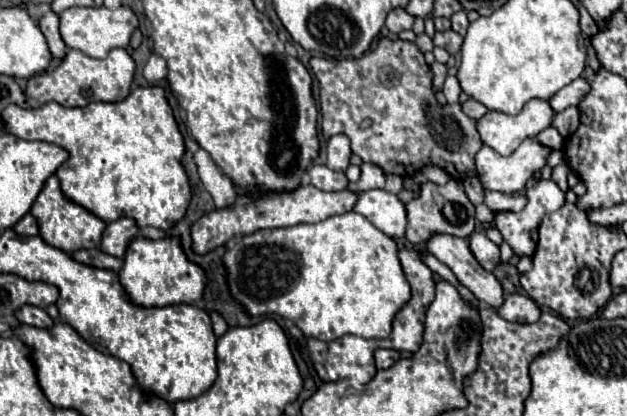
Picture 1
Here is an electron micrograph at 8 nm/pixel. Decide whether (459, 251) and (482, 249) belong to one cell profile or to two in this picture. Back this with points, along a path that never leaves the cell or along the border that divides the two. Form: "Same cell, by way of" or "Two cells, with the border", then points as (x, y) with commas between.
Two cells, with the border (468, 239), (469, 248), (471, 249), (473, 256), (475, 256), (475, 258), (477, 259), (477, 262), (479, 262), (479, 264), (485, 270), (492, 272)

